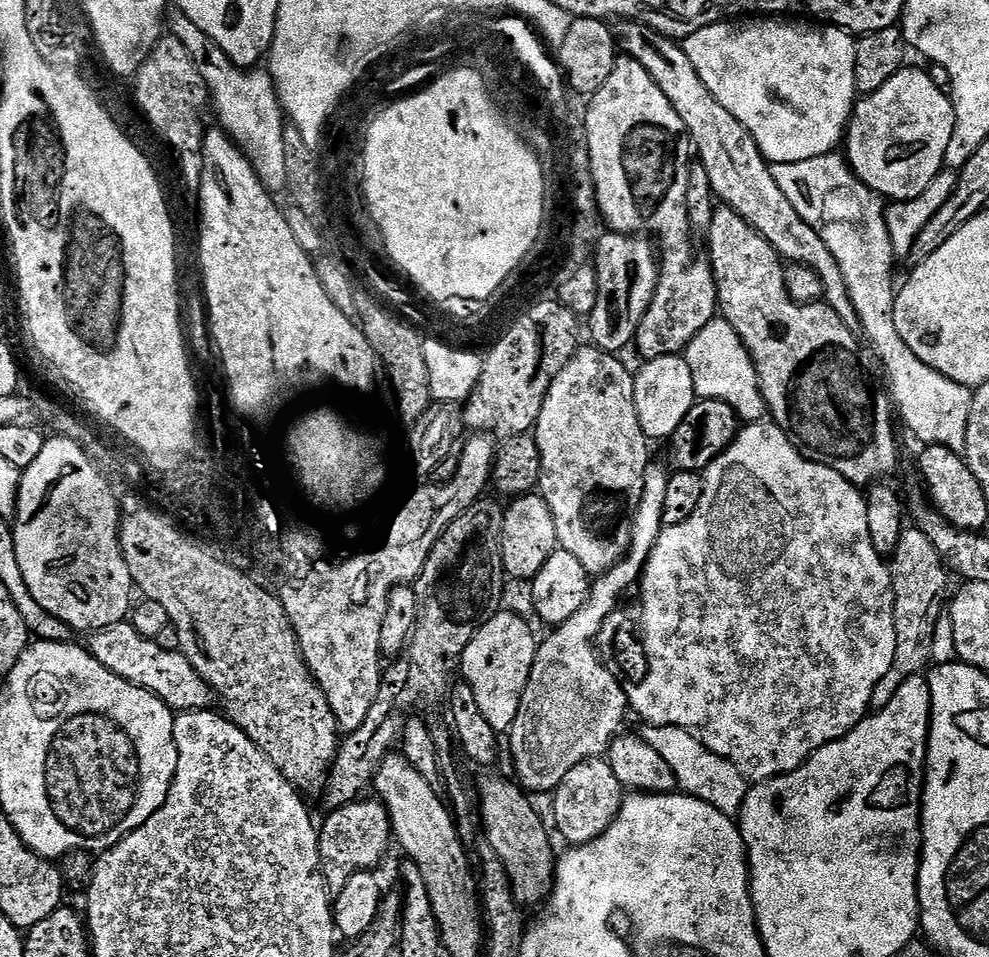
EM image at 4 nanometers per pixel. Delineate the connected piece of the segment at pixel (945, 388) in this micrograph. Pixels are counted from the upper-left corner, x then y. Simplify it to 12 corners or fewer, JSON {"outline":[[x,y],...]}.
{"outline":[[827,152],[772,165],[830,246],[921,445],[963,453],[973,389],[894,326],[886,204]]}

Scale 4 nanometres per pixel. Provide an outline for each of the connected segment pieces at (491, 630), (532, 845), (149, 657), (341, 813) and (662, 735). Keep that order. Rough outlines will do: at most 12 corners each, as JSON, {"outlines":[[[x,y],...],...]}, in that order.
{"outlines":[[[501,610],[460,658],[463,683],[507,733],[538,636]],[[519,783],[480,784],[482,828],[521,906],[547,901],[557,857]],[[131,621],[100,628],[86,647],[174,712],[205,711],[214,693],[180,651]],[[361,798],[327,813],[320,866],[329,893],[378,869],[393,843],[388,807]],[[678,726],[642,735],[679,791],[735,817],[750,782]]]}

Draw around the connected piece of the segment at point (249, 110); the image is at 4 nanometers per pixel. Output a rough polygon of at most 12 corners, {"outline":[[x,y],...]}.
{"outline":[[178,7],[165,13],[221,129],[285,187],[286,117],[271,73],[238,67]]}

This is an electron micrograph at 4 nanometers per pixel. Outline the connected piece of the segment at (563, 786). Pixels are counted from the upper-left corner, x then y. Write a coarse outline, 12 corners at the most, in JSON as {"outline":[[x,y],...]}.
{"outline":[[607,759],[578,762],[551,793],[560,836],[594,842],[626,789]]}

